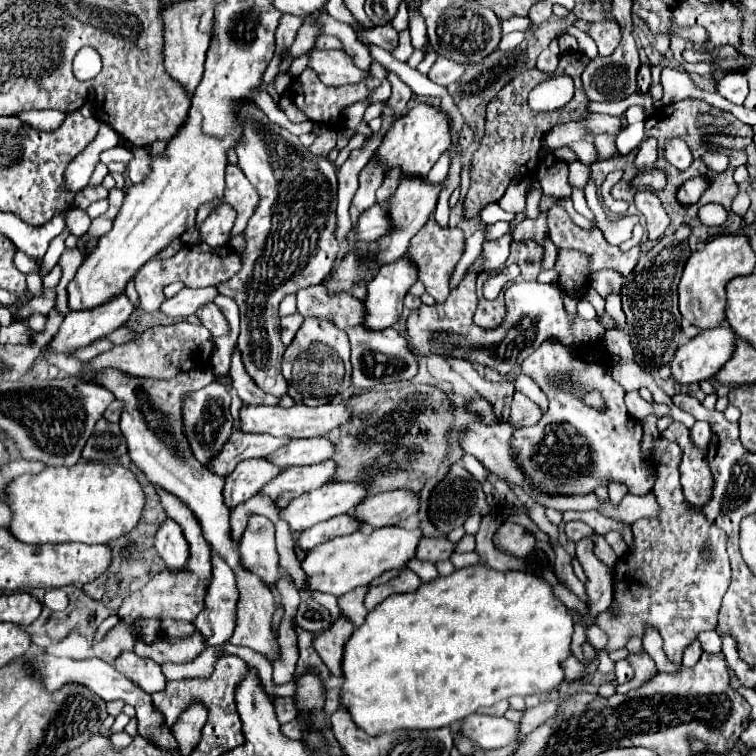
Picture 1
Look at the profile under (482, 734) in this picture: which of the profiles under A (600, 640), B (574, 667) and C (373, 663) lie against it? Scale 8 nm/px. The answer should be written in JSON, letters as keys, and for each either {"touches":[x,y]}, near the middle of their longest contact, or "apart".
{"A":"apart","B":"apart","C":{"touches":[464,717]}}

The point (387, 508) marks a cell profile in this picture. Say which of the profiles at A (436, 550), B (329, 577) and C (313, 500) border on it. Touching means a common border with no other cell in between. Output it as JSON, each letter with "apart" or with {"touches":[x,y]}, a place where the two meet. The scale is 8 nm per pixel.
{"A":"apart","B":{"touches":[383,526]},"C":{"touches":[359,504]}}

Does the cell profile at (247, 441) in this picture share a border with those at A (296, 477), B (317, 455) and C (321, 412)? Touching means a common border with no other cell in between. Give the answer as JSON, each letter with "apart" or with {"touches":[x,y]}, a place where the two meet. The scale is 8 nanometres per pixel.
{"A":"apart","B":{"touches":[278,448]},"C":{"touches":[262,433]}}

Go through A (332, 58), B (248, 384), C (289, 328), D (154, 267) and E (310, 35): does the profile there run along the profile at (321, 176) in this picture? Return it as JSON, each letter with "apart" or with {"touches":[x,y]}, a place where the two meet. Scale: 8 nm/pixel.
{"A":"apart","B":{"touches":[252,378]},"C":{"touches":[280,334]},"D":{"touches":[235,272]},"E":"apart"}

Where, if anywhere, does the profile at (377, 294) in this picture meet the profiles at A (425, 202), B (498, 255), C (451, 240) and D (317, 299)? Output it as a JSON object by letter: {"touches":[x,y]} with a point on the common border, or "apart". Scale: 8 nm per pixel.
{"A":{"touches":[392,261]},"B":"apart","C":{"touches":[414,266]},"D":{"touches":[364,313]}}

